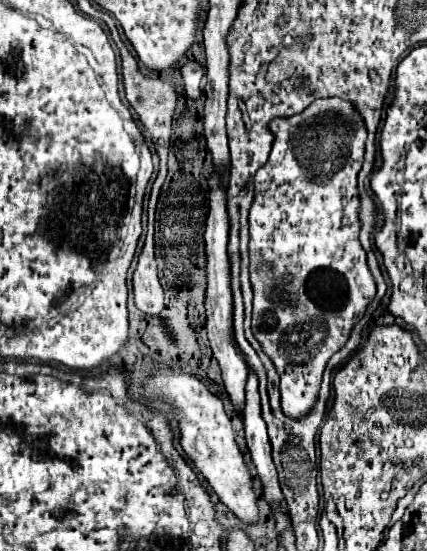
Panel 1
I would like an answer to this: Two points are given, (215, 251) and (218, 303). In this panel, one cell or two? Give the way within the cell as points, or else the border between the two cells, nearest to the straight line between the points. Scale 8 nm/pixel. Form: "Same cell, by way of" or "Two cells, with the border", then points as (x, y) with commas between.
Same cell, by way of (224, 299)

